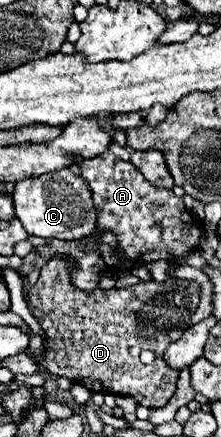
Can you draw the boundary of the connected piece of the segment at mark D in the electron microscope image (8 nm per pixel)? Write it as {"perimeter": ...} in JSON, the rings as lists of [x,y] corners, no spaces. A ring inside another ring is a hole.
{"perimeter":[[[54,255],[42,269],[40,279],[30,291],[28,305],[32,309],[32,315],[40,321],[42,329],[46,331],[46,359],[44,365],[50,373],[68,377],[76,381],[78,385],[84,385],[88,391],[96,393],[112,393],[112,395],[130,395],[136,399],[138,405],[144,405],[148,409],[164,407],[168,399],[176,393],[176,381],[180,371],[172,369],[168,363],[164,363],[164,351],[180,339],[180,335],[190,327],[190,317],[196,311],[200,303],[200,285],[194,281],[184,279],[168,279],[164,283],[158,281],[140,281],[134,287],[128,289],[110,289],[110,291],[92,291],[86,293],[78,289],[70,273],[74,269],[74,263],[66,255]],[[150,349],[156,359],[150,365],[140,363],[140,351]]]}

